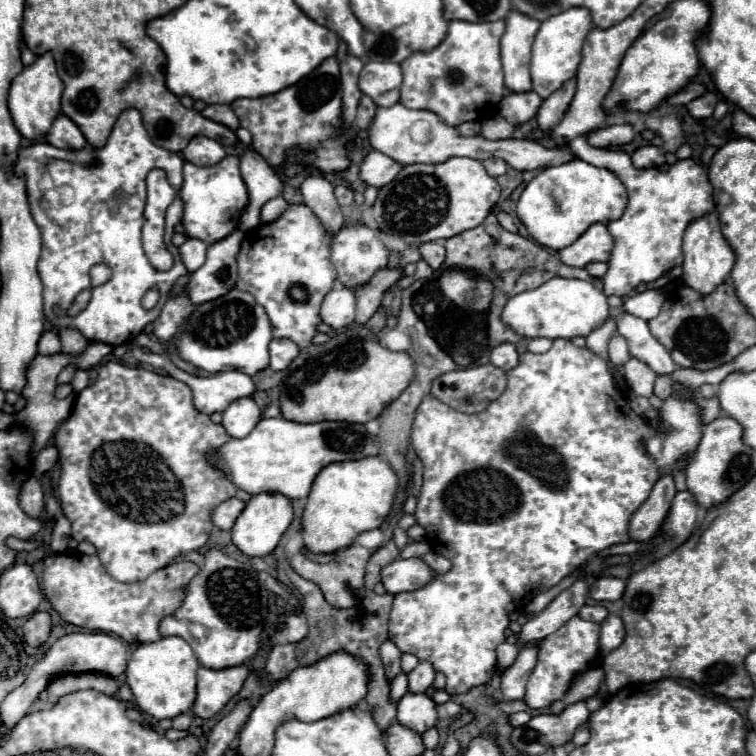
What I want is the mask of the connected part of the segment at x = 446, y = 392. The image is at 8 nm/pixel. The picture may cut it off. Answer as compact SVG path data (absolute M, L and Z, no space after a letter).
M472 365L466 369L458 369L458 371L450 371L440 375L434 383L432 383L432 397L436 397L438 401L450 405L452 409L460 411L460 413L482 413L488 403L496 401L506 389L506 373L494 365Z

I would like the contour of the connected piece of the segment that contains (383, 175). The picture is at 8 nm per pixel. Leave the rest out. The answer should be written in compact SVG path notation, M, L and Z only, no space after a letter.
M370 151L360 165L360 181L364 181L370 187L380 189L386 183L390 183L398 175L400 169L402 165L394 163L394 159L382 155L380 151Z

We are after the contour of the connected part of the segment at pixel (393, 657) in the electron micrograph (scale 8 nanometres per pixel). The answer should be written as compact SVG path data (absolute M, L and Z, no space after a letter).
M384 641L380 645L380 655L382 655L382 663L386 667L386 675L388 679L392 681L402 669L400 669L400 657L402 657L402 651L392 643L392 641Z

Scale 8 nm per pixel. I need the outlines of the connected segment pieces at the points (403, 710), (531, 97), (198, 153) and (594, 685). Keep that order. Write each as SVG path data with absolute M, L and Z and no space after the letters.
M406 693L398 701L398 723L406 727L414 727L414 731L424 733L434 727L438 719L436 703L426 693Z
M534 91L528 93L512 93L504 97L498 105L498 113L514 127L534 119L538 115L538 109L542 105L542 97Z
M194 137L188 147L182 151L184 159L198 165L198 167L208 167L216 165L226 157L226 151L220 143L206 139L206 137Z
M592 667L592 669L584 671L584 673L580 673L580 675L572 681L572 685L570 685L570 689L564 693L564 697L558 699L558 701L554 701L554 703L550 705L552 713L564 711L564 707L568 707L570 703L578 703L578 701L584 701L584 699L596 695L596 693L600 691L600 681L602 681L602 677L604 677L604 671L602 671L600 667Z

